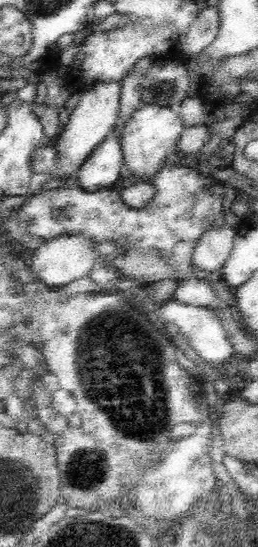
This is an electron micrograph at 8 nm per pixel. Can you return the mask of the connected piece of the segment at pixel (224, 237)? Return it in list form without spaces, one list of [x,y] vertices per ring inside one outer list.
[[[233,225],[211,226],[199,238],[192,255],[195,266],[214,273],[220,273],[223,263],[234,246],[236,229]]]

